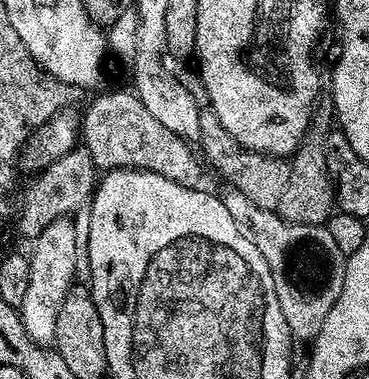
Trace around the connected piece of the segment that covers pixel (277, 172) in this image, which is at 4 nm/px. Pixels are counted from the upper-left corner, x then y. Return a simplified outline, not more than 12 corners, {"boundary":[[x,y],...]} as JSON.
{"boundary":[[201,108],[203,160],[235,192],[275,210],[289,162],[242,147]]}

